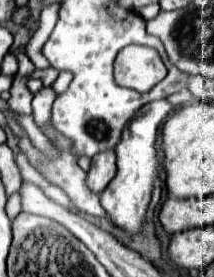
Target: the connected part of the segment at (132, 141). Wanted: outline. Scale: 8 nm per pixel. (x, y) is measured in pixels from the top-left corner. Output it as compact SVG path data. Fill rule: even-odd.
M158 99L152 101L136 111L132 121L122 131L120 143L116 145L116 157L118 157L118 173L116 177L108 183L108 187L100 195L100 203L108 213L108 219L116 223L118 227L124 227L132 233L142 231L144 227L144 215L146 207L150 203L154 183L158 179L160 163L158 163L158 153L156 153L156 139L158 139L158 129L160 123L170 115L172 105L168 99Z

